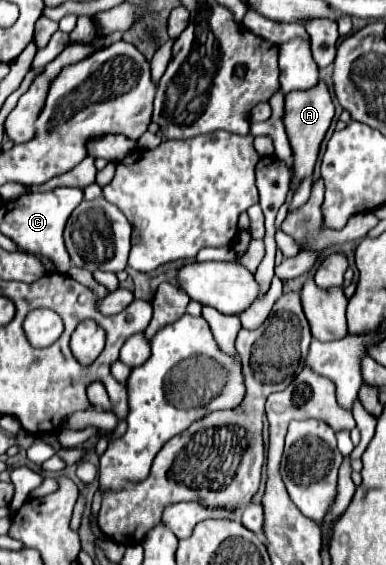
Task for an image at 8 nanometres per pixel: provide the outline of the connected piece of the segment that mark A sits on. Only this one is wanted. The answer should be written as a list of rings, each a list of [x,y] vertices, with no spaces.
[[[319,80],[317,86],[313,86],[311,90],[297,90],[297,92],[289,92],[285,94],[285,128],[291,140],[291,148],[293,148],[293,172],[297,176],[295,186],[313,172],[315,162],[317,162],[317,154],[319,154],[319,146],[321,140],[325,138],[327,128],[331,126],[331,120],[335,116],[335,104],[331,100],[331,92],[325,80]]]

